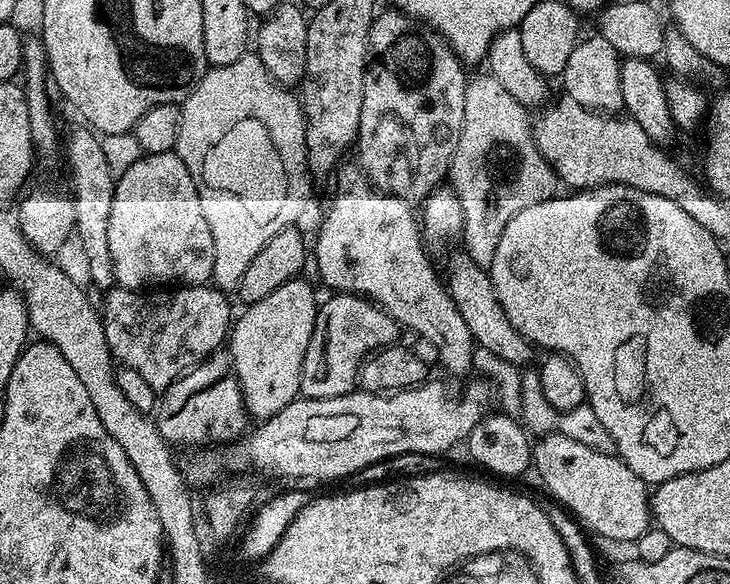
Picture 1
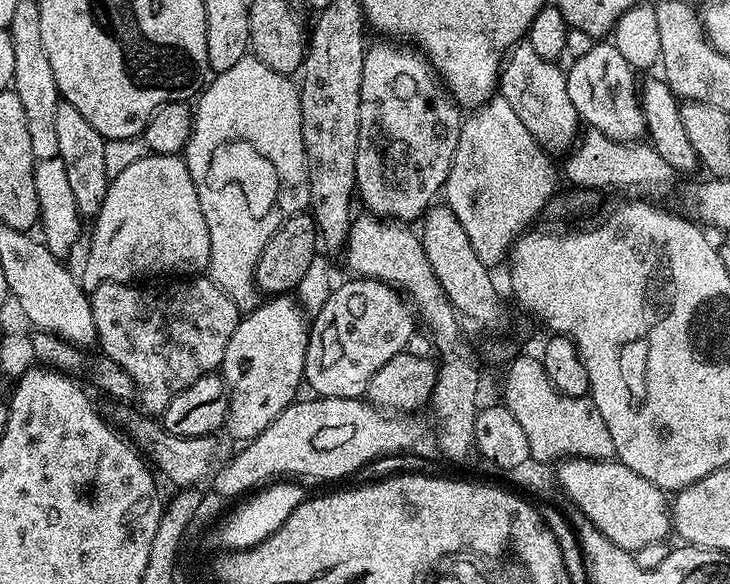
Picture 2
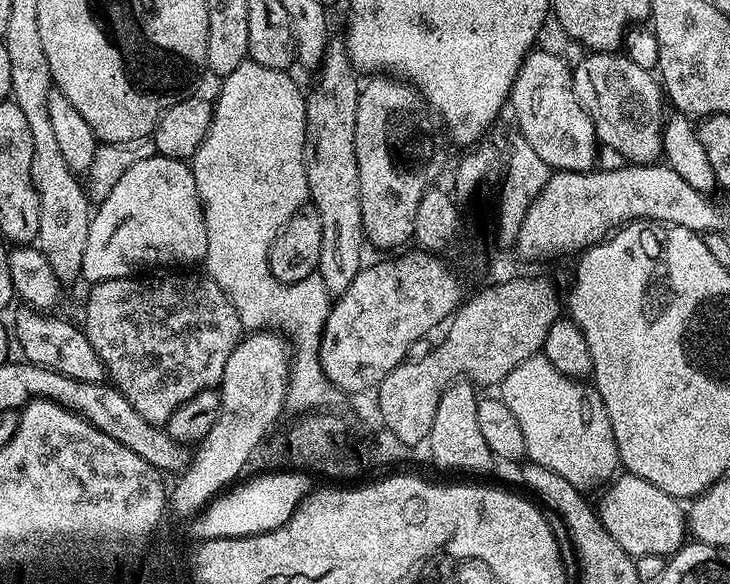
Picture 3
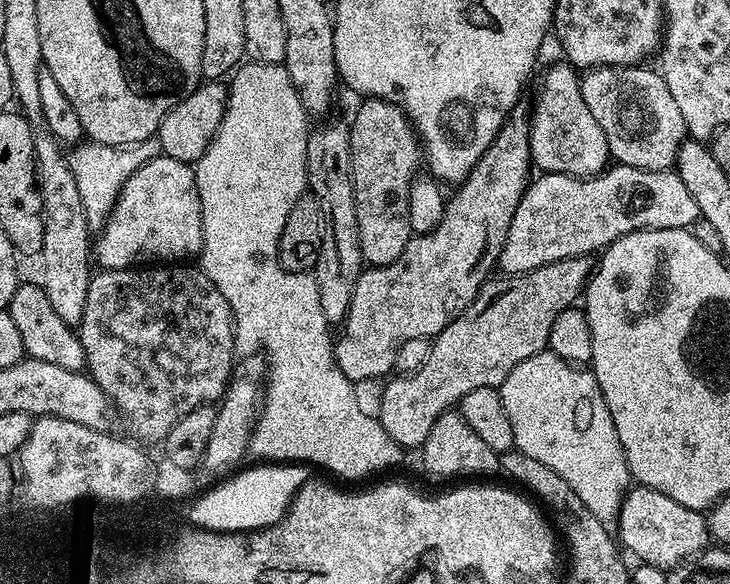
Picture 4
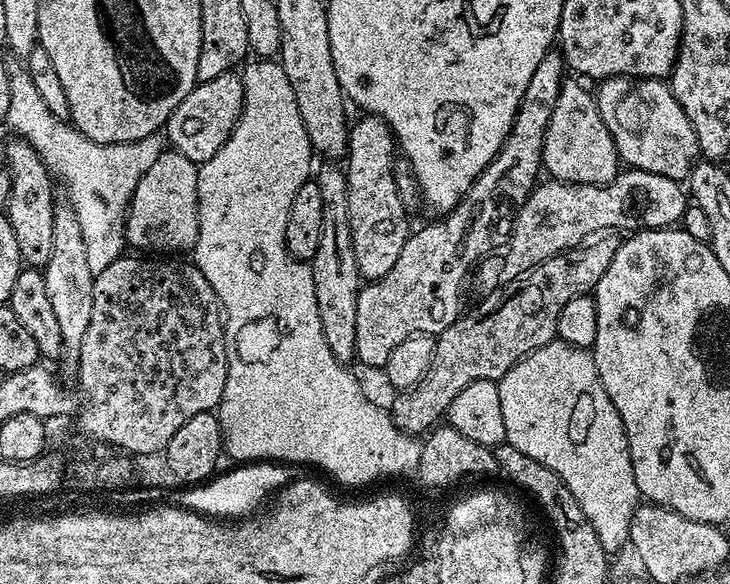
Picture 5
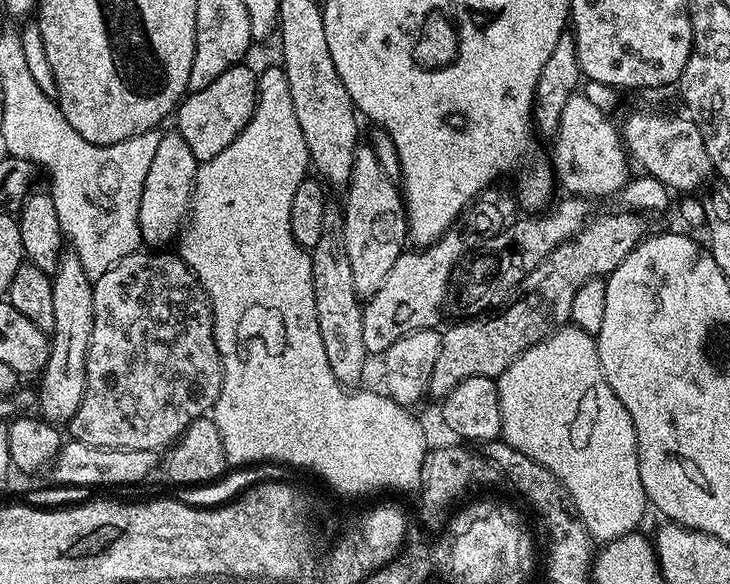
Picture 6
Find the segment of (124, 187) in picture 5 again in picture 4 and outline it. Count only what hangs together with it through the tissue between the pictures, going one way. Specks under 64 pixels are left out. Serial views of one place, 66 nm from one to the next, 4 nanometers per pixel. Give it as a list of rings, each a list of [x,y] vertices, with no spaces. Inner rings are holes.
[[[156,138],[143,140],[137,144],[120,144],[116,148],[109,144],[81,142],[67,153],[68,165],[74,174],[74,182],[78,182],[78,190],[82,194],[82,206],[86,210],[89,229],[103,228],[130,174],[134,174],[134,170],[138,170],[143,164],[159,155],[161,155],[160,141]]]

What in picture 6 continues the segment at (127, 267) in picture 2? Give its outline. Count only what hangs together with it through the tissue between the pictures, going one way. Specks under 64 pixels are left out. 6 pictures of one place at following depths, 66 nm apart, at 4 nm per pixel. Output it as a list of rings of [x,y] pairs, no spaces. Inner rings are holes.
[[[175,130],[165,131],[162,142],[158,142],[158,150],[154,153],[154,162],[150,162],[150,170],[146,174],[146,186],[142,186],[142,202],[138,206],[140,238],[149,249],[160,250],[168,246],[171,240],[173,243],[185,227],[192,202],[192,188],[196,184],[197,167],[198,161],[194,158],[194,154],[190,154],[186,138],[182,138]]]

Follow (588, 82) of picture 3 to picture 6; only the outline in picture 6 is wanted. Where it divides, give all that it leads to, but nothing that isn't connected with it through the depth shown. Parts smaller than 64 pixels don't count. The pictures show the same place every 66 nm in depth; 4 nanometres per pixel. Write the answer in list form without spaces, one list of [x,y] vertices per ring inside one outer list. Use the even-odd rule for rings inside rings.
[[[632,112],[622,123],[622,139],[631,159],[635,163],[637,160],[647,175],[662,182],[673,193],[692,194],[709,183],[714,169],[710,154],[706,154],[706,142],[702,142],[702,130],[698,130],[694,121],[680,116],[667,116],[664,112]]]

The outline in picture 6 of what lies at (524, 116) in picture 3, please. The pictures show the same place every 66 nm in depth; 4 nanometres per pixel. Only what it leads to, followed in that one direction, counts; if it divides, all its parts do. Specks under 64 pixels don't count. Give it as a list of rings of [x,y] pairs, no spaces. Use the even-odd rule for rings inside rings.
[[[577,94],[566,102],[566,110],[562,110],[560,125],[556,127],[554,139],[556,149],[552,152],[551,167],[555,179],[565,189],[565,193],[581,198],[588,196],[615,197],[620,189],[628,183],[629,157],[619,127],[611,124],[609,113],[598,110],[590,98]]]

